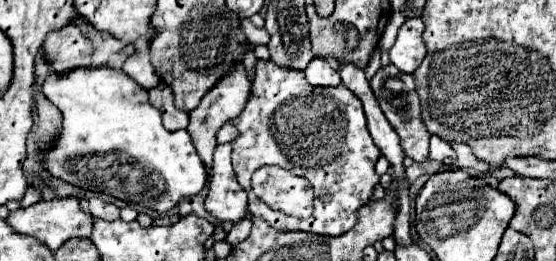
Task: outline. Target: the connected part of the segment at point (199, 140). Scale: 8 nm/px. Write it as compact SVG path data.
M235 63L233 71L227 73L227 75L219 81L219 85L211 87L211 91L207 91L207 95L201 99L199 107L189 113L191 121L189 121L187 131L189 131L189 135L191 135L191 139L193 139L195 147L197 147L197 153L199 153L199 157L201 157L201 161L203 161L205 167L207 167L207 171L211 169L213 151L215 151L215 147L217 147L217 143L215 143L215 133L217 133L217 129L219 129L223 123L227 123L229 119L237 117L237 115L243 111L243 107L245 107L245 103L247 103L247 97L249 97L249 85L251 85L251 83L249 83L249 77L247 77L247 71L245 71L243 63Z

